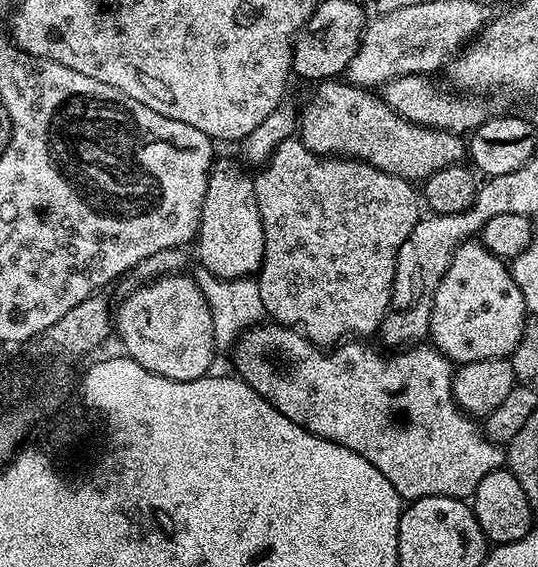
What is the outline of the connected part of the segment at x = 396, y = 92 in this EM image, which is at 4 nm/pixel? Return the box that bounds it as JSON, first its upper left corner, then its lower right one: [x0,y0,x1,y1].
[383,73,487,135]

